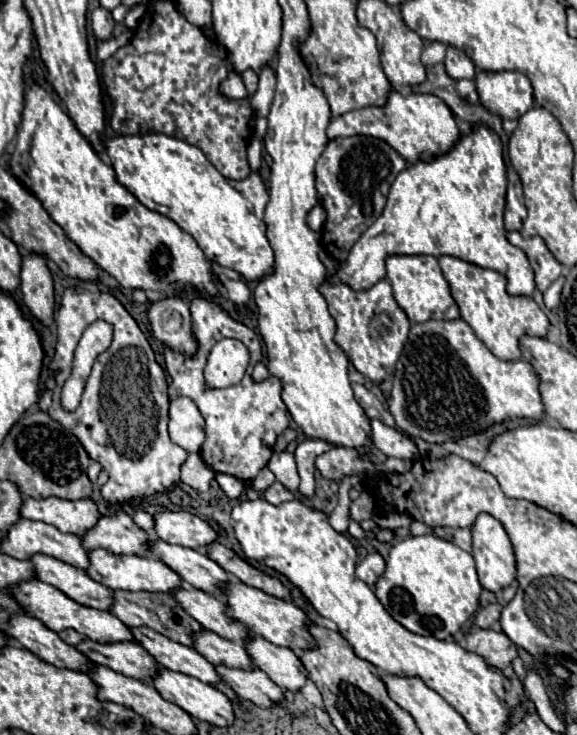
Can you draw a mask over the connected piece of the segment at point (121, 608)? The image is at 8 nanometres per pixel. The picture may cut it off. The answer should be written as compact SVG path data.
M116 590L114 592L114 606L110 610L114 616L118 616L126 626L130 628L138 628L138 626L148 626L160 634L164 634L166 638L180 642L184 646L194 646L192 634L202 632L202 624L196 622L182 606L180 602L174 600L172 594L162 594L162 592L124 592L124 590Z

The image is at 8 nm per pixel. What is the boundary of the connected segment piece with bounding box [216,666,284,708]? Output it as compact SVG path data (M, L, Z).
M216 666L222 680L244 700L254 702L260 708L274 708L284 702L284 690L276 686L260 668L254 670L234 670L226 666Z

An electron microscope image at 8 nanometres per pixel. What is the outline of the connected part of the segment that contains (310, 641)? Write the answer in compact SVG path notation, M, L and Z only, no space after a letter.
M232 578L226 584L224 596L226 596L226 604L228 604L228 616L240 620L242 624L246 624L252 634L262 636L262 638L270 640L272 644L286 646L286 648L294 650L296 654L298 652L306 652L306 650L310 650L310 648L316 646L316 640L308 632L310 620L308 620L306 612L302 608L294 606L292 602L280 600L276 596L270 596L270 594L258 590L258 588L246 586L240 580L236 580L236 578Z

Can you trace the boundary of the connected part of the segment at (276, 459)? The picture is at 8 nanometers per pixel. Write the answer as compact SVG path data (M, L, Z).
M276 452L270 462L268 468L274 472L276 480L282 482L286 488L298 488L298 472L296 472L296 462L294 462L294 454L290 452Z

